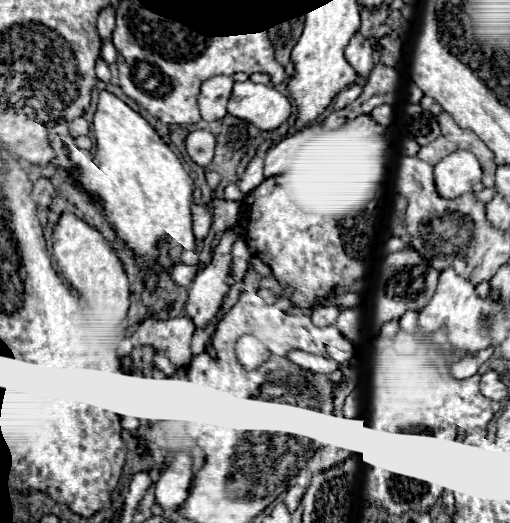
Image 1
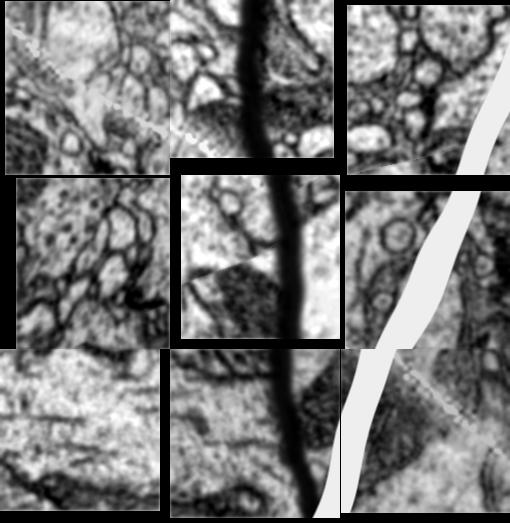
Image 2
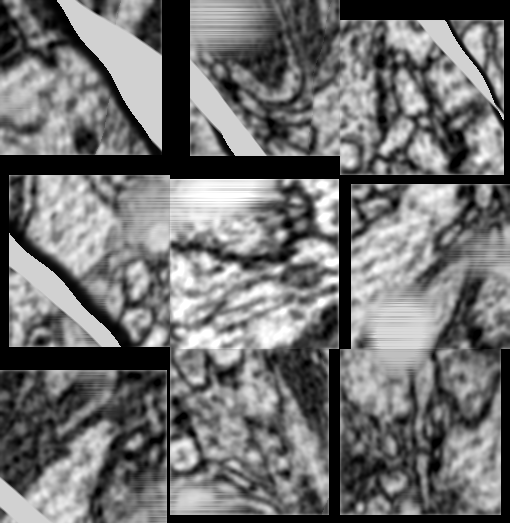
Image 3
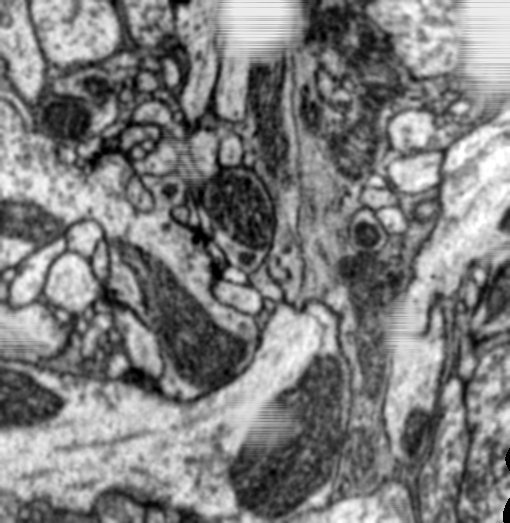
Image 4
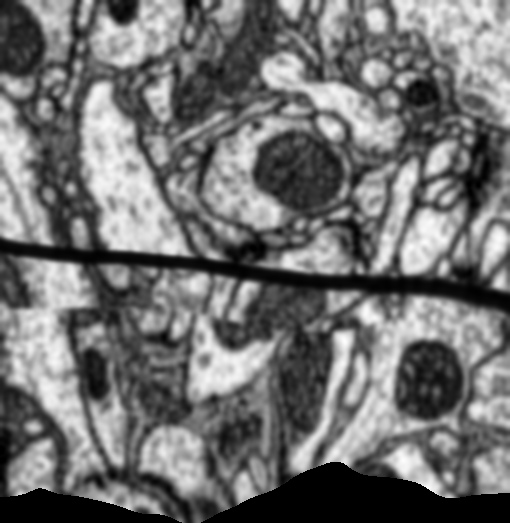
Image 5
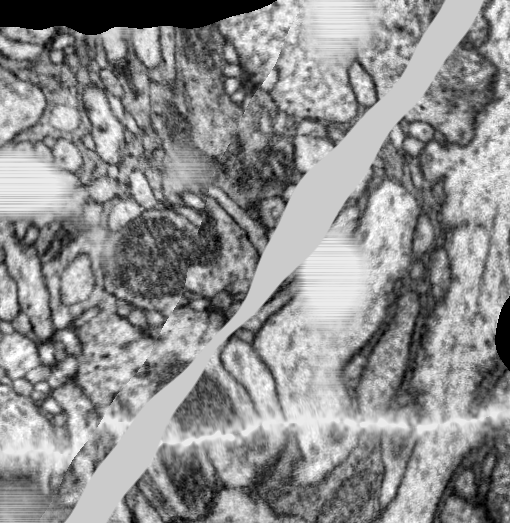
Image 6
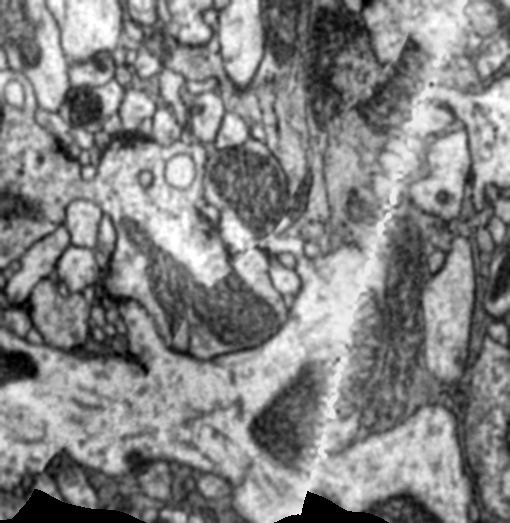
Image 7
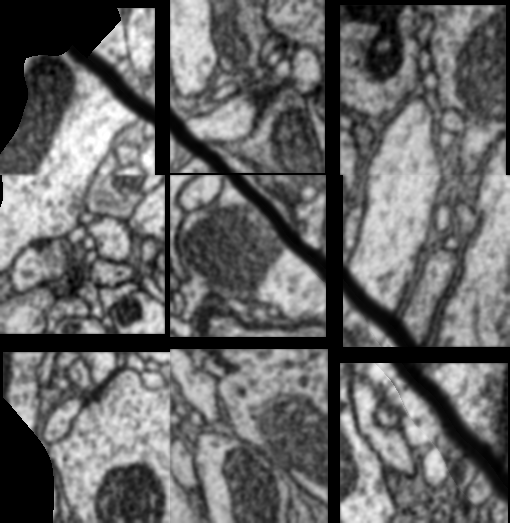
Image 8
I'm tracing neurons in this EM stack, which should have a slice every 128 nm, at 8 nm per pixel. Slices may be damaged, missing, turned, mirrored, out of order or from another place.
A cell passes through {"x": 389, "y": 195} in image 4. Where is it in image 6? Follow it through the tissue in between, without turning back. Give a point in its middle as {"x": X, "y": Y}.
{"x": 274, "y": 212}

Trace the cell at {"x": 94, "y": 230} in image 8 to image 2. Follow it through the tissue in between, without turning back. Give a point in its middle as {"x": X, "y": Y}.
{"x": 123, "y": 234}

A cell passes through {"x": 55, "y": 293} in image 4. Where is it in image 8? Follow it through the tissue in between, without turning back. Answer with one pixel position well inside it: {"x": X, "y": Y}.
{"x": 143, "y": 319}

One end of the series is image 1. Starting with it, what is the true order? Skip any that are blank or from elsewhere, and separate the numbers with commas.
1, 8, 5, 6, 3, 2, 7, 4

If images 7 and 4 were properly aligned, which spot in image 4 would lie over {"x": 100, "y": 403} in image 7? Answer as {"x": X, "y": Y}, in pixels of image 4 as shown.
{"x": 96, "y": 428}

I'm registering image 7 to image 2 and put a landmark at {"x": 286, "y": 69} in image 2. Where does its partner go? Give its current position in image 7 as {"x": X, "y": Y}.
{"x": 349, "y": 93}

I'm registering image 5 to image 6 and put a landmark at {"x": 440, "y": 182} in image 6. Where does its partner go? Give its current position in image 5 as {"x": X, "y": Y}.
{"x": 42, "y": 126}

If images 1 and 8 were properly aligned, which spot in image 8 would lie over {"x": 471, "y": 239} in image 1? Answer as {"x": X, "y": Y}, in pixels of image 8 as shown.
{"x": 92, "y": 286}

